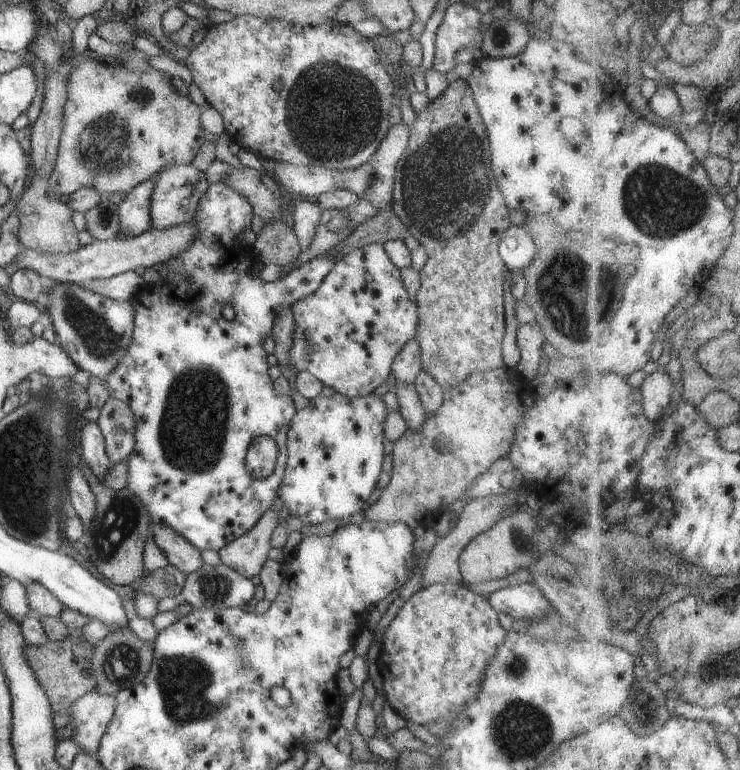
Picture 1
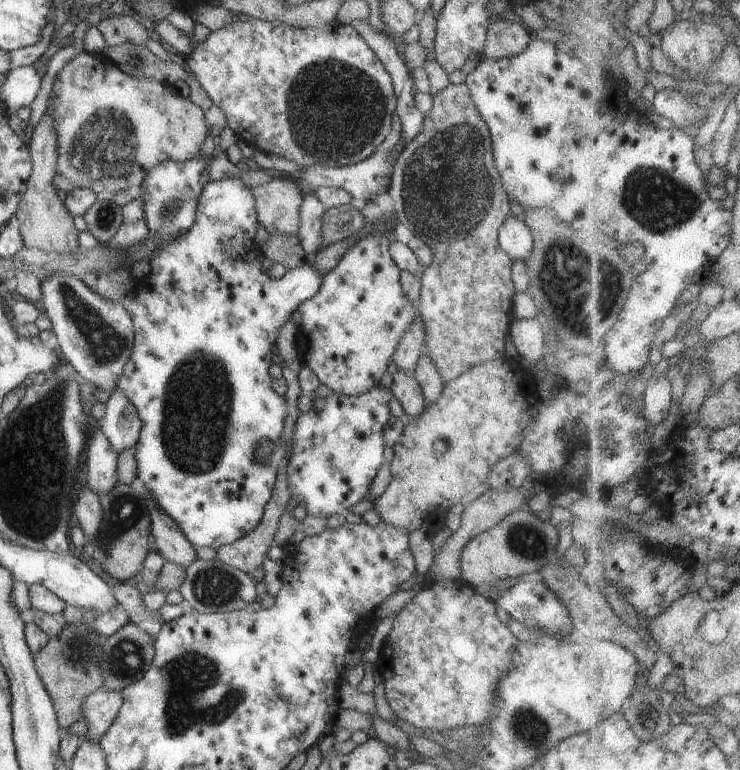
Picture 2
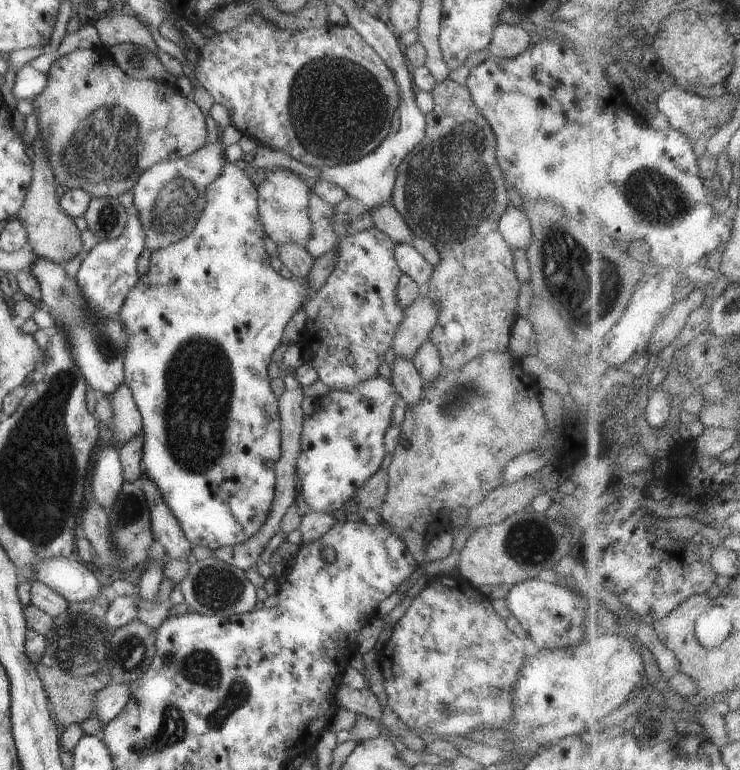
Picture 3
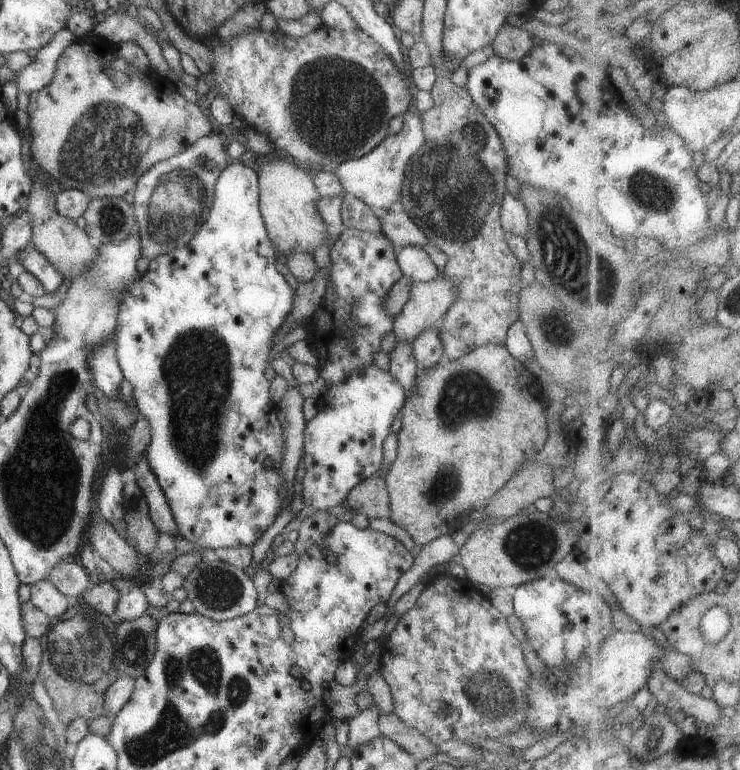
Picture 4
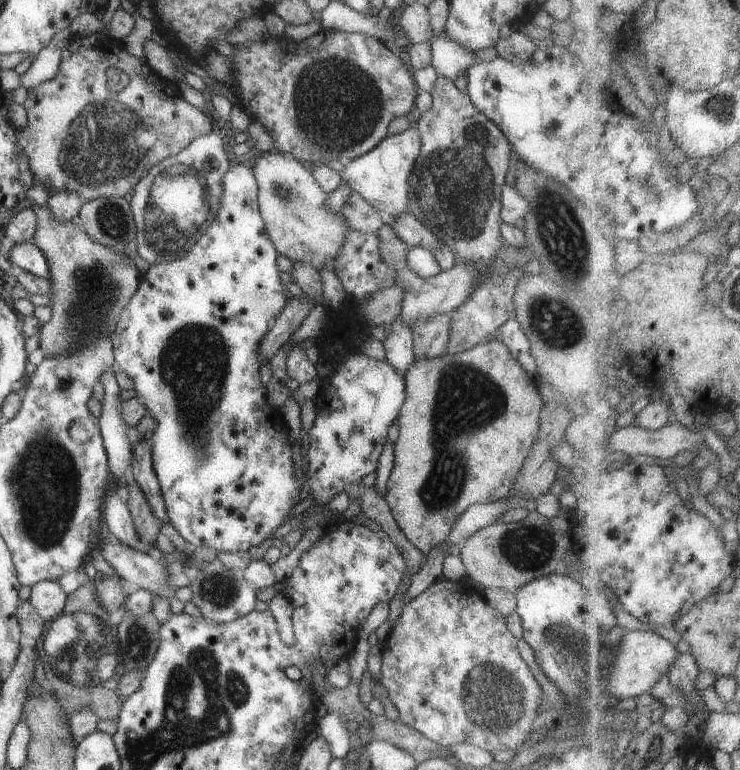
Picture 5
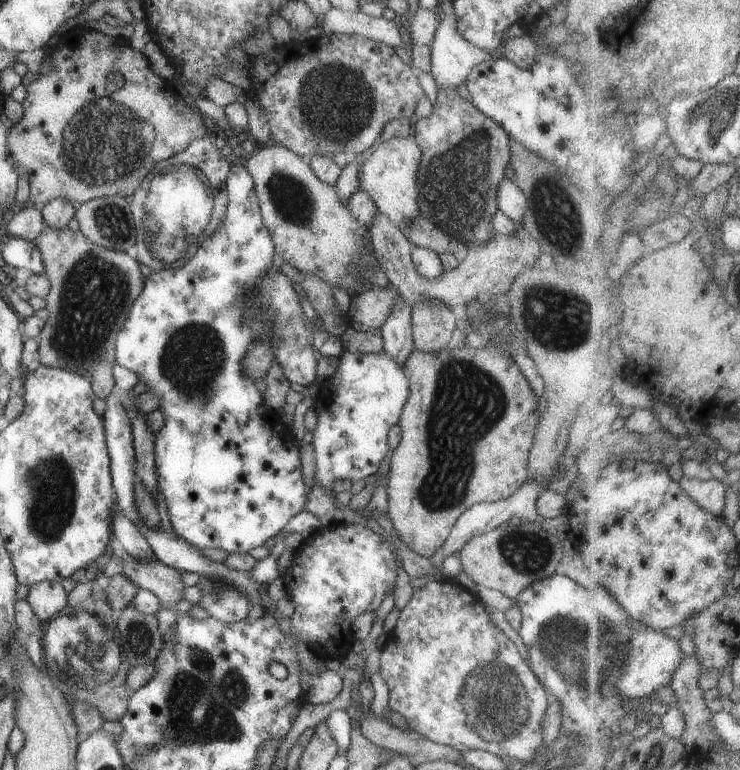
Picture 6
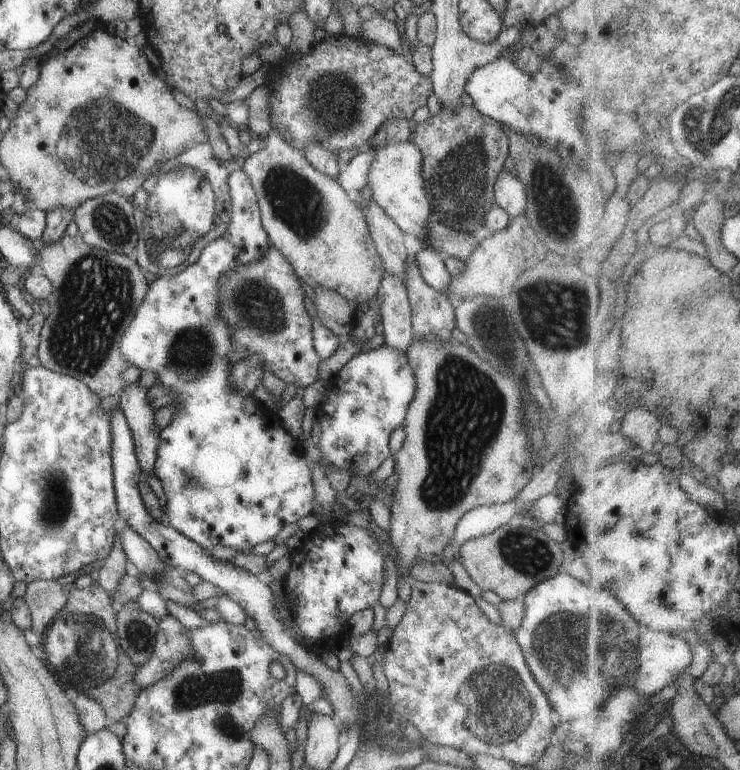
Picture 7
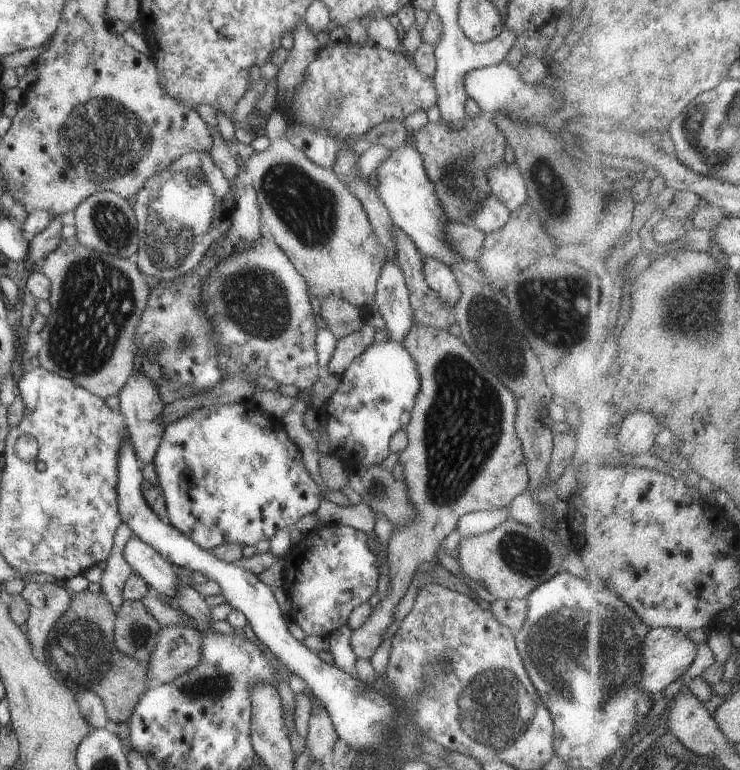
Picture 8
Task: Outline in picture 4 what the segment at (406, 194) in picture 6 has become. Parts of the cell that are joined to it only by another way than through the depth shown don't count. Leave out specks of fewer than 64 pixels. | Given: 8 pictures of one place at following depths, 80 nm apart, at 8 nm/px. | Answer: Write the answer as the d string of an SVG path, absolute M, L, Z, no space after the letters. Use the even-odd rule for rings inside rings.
M412 106L410 107L401 114L403 122L399 132L387 135L369 152L343 161L332 170L343 192L356 196L377 213L386 212L389 208L397 206L407 159L417 152L424 139L419 113Z

